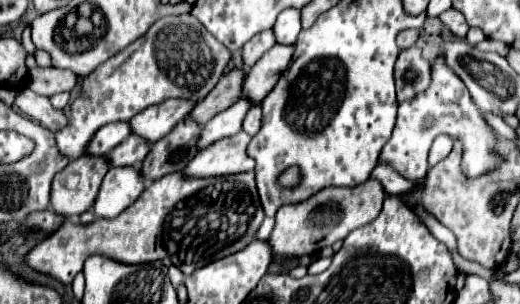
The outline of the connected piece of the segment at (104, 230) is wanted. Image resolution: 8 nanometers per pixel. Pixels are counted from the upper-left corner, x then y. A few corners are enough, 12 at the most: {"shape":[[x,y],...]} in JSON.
{"shape":[[254,171],[146,185],[26,255],[72,283],[90,255],[184,275],[254,241]]}

